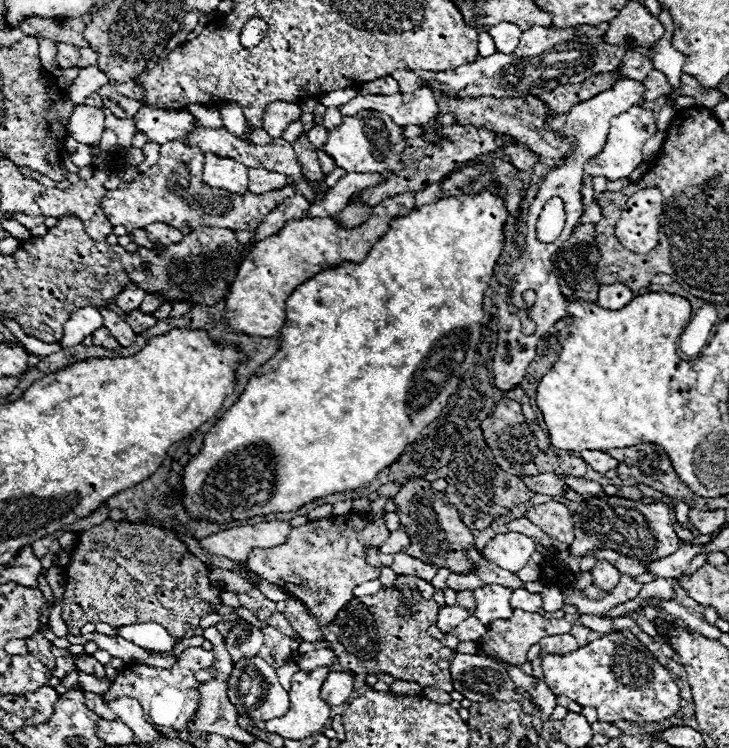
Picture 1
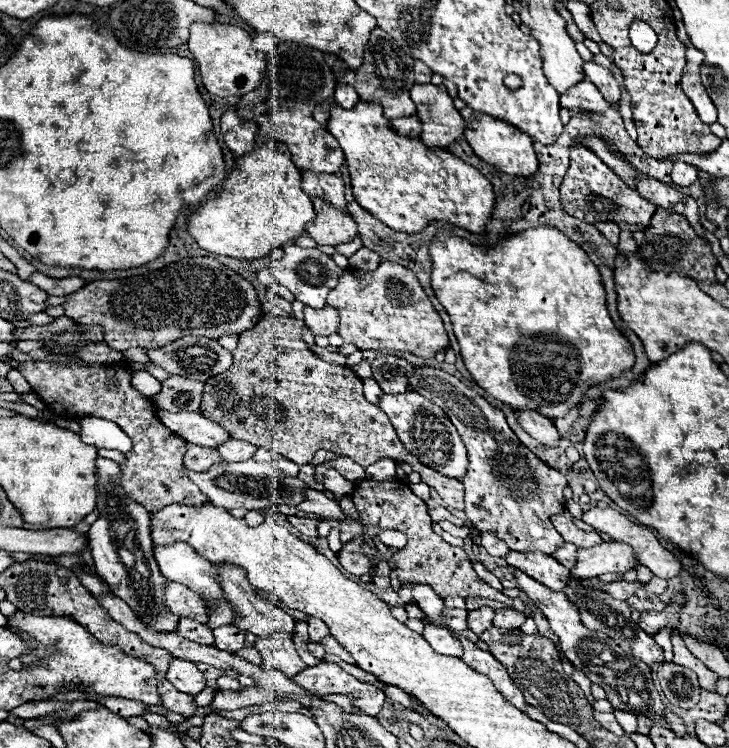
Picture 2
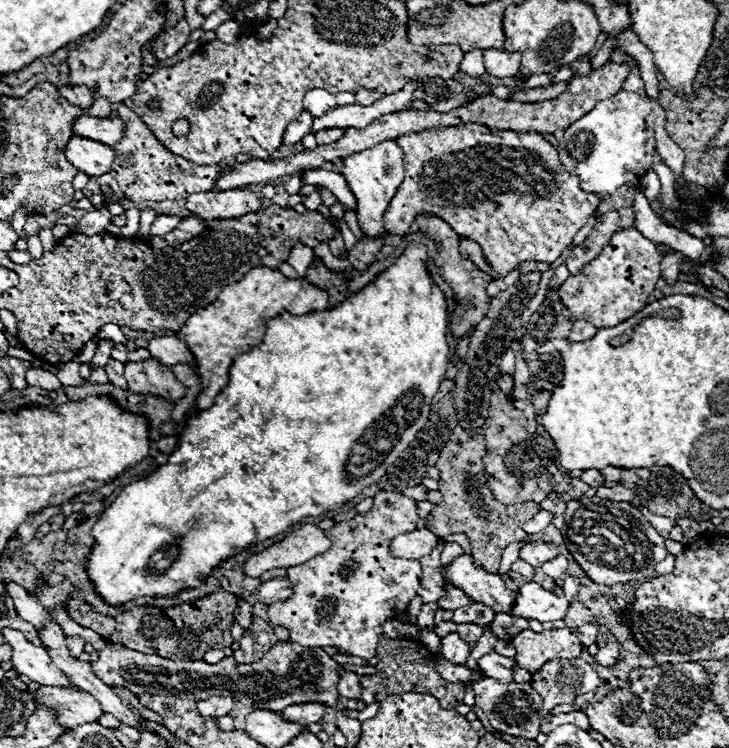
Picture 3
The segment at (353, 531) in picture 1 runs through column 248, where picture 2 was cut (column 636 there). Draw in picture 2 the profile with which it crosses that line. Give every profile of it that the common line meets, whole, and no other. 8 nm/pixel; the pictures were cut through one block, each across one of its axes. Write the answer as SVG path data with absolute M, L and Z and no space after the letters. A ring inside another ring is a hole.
M612 540L602 542L594 548L580 548L578 562L572 574L578 578L596 578L608 572L624 574L628 570L636 570L638 566L640 562L636 558L636 552L628 544Z

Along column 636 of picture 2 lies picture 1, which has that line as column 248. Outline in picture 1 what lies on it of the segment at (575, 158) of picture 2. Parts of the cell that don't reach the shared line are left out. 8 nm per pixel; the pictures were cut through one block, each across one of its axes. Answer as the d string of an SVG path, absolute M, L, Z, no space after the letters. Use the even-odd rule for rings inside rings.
M170 140L168 144L160 146L160 158L154 166L142 170L132 182L120 184L114 192L108 192L100 204L104 216L114 224L126 226L126 230L146 228L154 222L164 222L180 232L188 234L198 226L216 226L216 228L232 228L232 230L246 230L254 232L278 204L286 202L294 196L292 184L284 186L276 192L266 194L230 194L224 190L208 188L202 182L202 164L204 158L200 156L198 148L188 148L178 140Z

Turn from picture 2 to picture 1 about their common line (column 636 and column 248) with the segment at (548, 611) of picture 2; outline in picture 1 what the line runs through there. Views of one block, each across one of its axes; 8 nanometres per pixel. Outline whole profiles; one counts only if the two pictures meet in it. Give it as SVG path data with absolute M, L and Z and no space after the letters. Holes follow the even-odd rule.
M258 656L242 660L240 664L236 664L232 674L230 674L228 684L230 684L230 690L228 690L230 702L236 708L246 708L246 710L238 710L238 712L240 714L248 714L252 720L268 722L272 718L284 716L288 712L288 706L290 706L288 692L280 686L276 670L270 664L266 664L262 658L258 658Z

